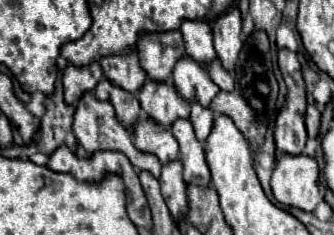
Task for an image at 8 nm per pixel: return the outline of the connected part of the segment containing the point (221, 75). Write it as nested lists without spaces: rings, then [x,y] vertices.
[[[219,59],[213,61],[207,71],[209,71],[209,77],[213,79],[213,83],[215,83],[221,91],[233,91],[233,77],[219,65]]]

